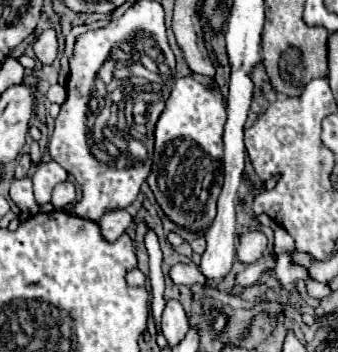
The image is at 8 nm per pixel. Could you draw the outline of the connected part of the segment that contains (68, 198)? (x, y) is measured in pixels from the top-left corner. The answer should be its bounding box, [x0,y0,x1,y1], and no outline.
[51,181,75,209]

